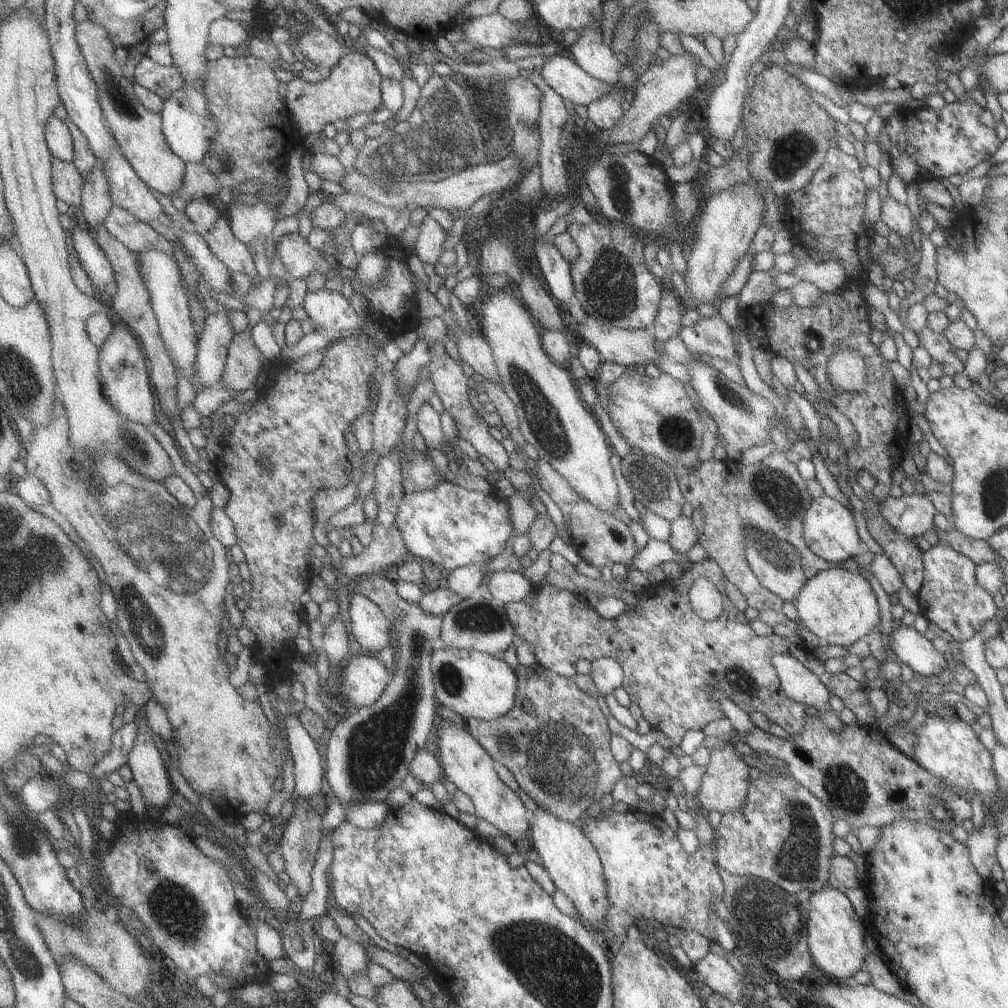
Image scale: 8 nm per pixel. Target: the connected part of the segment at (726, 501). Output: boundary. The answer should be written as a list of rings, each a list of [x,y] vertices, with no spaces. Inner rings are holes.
[[[780,450],[772,452],[772,454],[762,461],[754,464],[743,465],[739,461],[732,462],[727,459],[716,460],[711,458],[708,461],[702,462],[700,467],[689,471],[689,473],[678,479],[679,487],[684,495],[685,501],[688,502],[694,509],[700,509],[704,515],[704,530],[700,534],[697,542],[706,550],[708,559],[712,559],[720,568],[724,574],[725,580],[738,587],[738,590],[746,598],[746,602],[752,608],[762,610],[776,610],[781,612],[784,601],[780,600],[776,594],[772,594],[769,590],[766,590],[756,575],[752,572],[748,562],[746,562],[746,529],[748,527],[754,527],[758,530],[764,530],[774,534],[776,538],[789,542],[798,550],[801,566],[806,574],[807,578],[813,577],[816,573],[823,570],[831,569],[834,564],[826,562],[824,559],[816,556],[802,536],[802,519],[808,506],[812,502],[813,496],[808,492],[807,480],[802,478],[798,473],[796,463],[790,462]]]

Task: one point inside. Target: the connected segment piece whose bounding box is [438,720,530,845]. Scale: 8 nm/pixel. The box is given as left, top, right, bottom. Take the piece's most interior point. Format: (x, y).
(467, 764)

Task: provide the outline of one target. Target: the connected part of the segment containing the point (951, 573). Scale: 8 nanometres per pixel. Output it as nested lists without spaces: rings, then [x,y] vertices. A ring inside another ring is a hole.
[[[939,542],[922,554],[924,582],[917,592],[920,613],[929,622],[946,630],[954,640],[972,638],[986,620],[995,618],[997,607],[993,594],[976,584],[976,565],[970,558],[956,552],[951,546]]]

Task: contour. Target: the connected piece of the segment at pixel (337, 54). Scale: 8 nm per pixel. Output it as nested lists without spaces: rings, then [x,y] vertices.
[[[316,28],[299,38],[299,47],[305,58],[310,59],[316,66],[333,69],[346,55],[344,46],[339,41]]]

